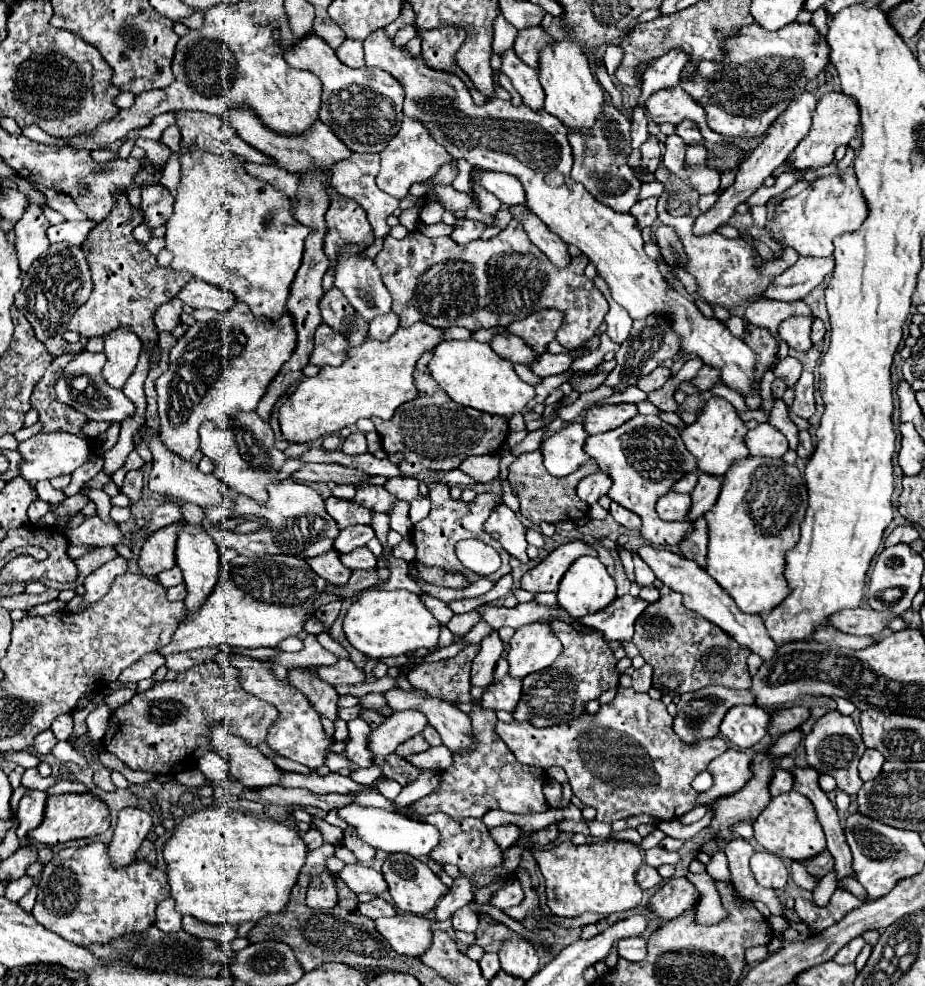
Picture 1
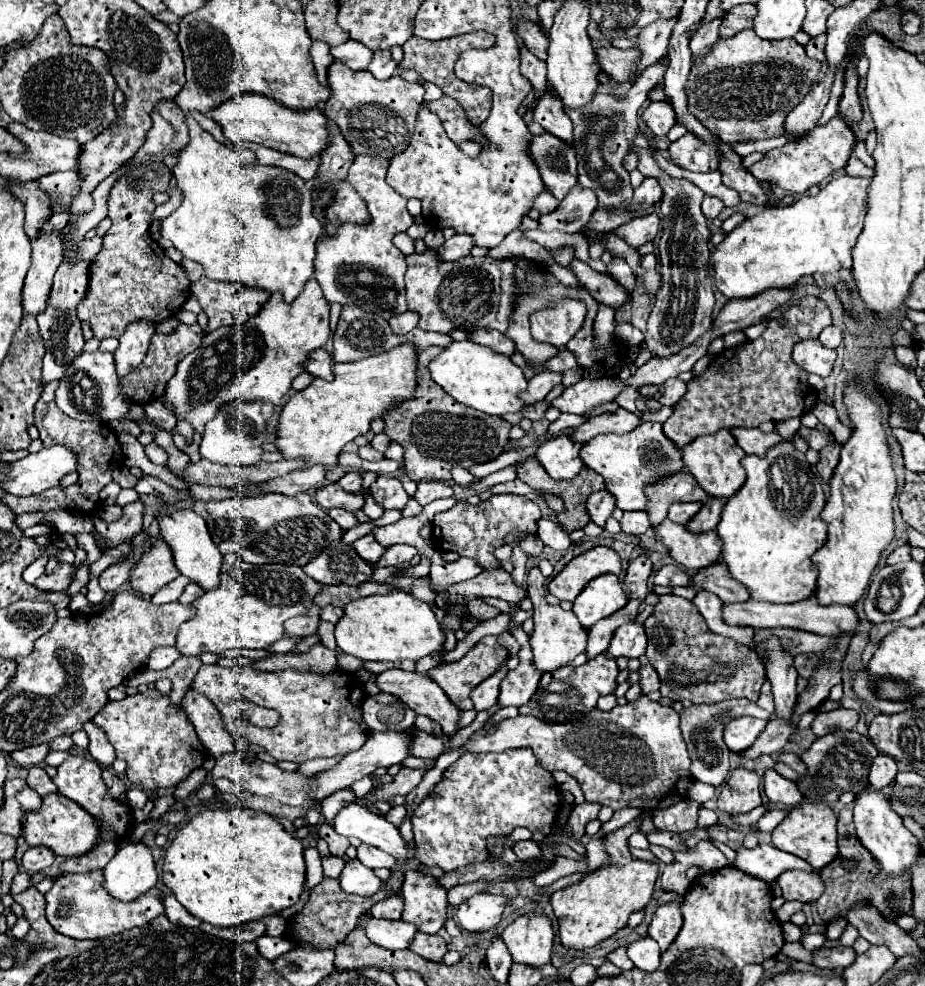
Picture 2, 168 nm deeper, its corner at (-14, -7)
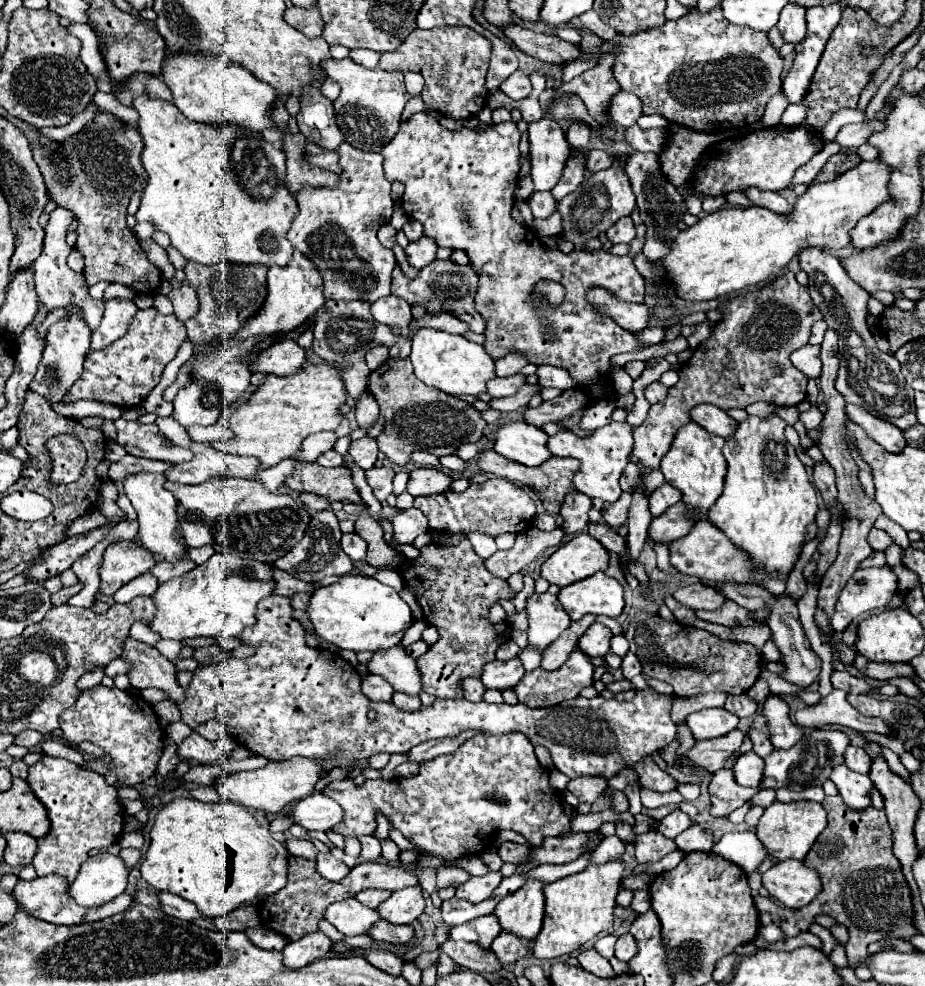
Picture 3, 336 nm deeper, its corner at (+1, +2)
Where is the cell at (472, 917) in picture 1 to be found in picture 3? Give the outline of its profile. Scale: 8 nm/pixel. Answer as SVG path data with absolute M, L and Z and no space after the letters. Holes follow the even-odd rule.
M488 872L484 876L470 876L464 884L456 888L456 898L464 898L468 902L480 902L486 900L492 890L500 884L502 874L500 872Z

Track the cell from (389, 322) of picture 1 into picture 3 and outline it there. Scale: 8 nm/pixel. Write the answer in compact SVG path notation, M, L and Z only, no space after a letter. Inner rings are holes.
M394 294L386 296L386 298L380 298L372 304L372 316L382 322L382 324L398 324L402 328L402 334L408 336L410 330L408 330L408 324L412 320L412 314L410 314L410 304Z

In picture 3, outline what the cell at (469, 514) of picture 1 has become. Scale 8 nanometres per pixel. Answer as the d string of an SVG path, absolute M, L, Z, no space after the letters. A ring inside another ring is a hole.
M490 478L484 484L472 484L464 492L442 492L432 496L420 496L414 506L424 512L430 520L432 530L446 532L482 532L490 536L500 536L504 532L522 532L532 524L536 514L536 504L522 486L516 486L504 478Z

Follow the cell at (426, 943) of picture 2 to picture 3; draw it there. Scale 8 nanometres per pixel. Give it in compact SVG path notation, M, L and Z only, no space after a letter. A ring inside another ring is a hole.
M378 920L372 926L372 932L368 932L368 936L374 940L390 942L390 944L408 944L414 936L414 928L412 926L396 926L386 920Z

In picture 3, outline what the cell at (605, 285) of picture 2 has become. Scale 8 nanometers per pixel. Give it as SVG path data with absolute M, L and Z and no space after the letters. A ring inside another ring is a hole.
M592 288L588 300L604 314L608 314L620 328L636 334L650 324L650 310L644 304L626 304L606 292L604 288Z

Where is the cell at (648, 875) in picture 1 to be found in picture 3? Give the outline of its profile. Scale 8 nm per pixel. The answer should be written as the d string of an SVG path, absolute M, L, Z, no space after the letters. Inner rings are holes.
M644 832L636 836L636 860L640 864L658 862L666 854L674 852L676 844L670 838L664 838L660 832Z

